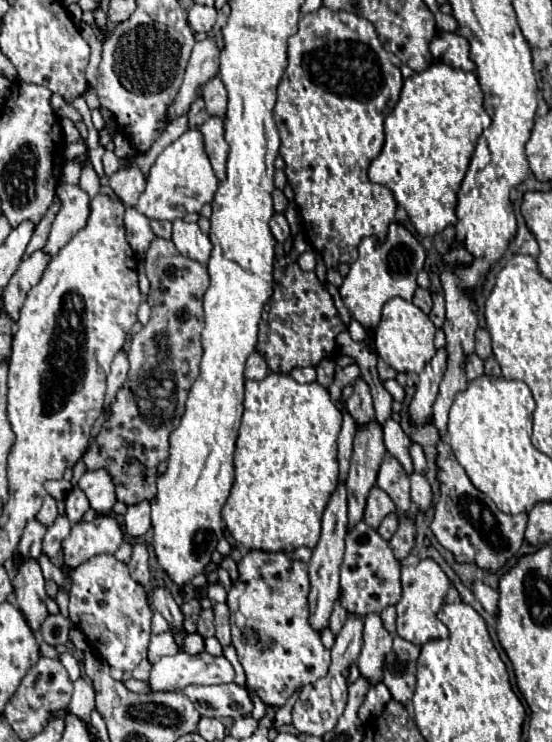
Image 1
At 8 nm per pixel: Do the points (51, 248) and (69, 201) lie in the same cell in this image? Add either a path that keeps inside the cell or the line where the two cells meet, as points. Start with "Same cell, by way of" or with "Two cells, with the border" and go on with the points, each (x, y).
Same cell, by way of (68, 225)

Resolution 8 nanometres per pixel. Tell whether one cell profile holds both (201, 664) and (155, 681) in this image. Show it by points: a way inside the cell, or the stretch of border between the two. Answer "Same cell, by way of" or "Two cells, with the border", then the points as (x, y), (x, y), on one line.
Same cell, by way of (183, 672), (175, 672)

